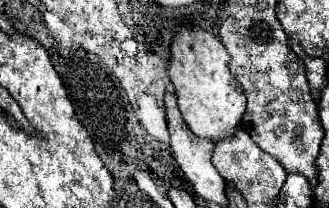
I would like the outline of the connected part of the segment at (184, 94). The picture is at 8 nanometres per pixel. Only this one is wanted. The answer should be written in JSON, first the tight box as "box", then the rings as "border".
{"box":[170,28,246,142],"border":[[[182,28],[172,40],[170,58],[170,80],[176,88],[178,108],[188,128],[204,140],[218,142],[230,136],[242,124],[246,110],[246,96],[242,86],[234,80],[228,70],[228,52],[218,36],[206,30]]]}

